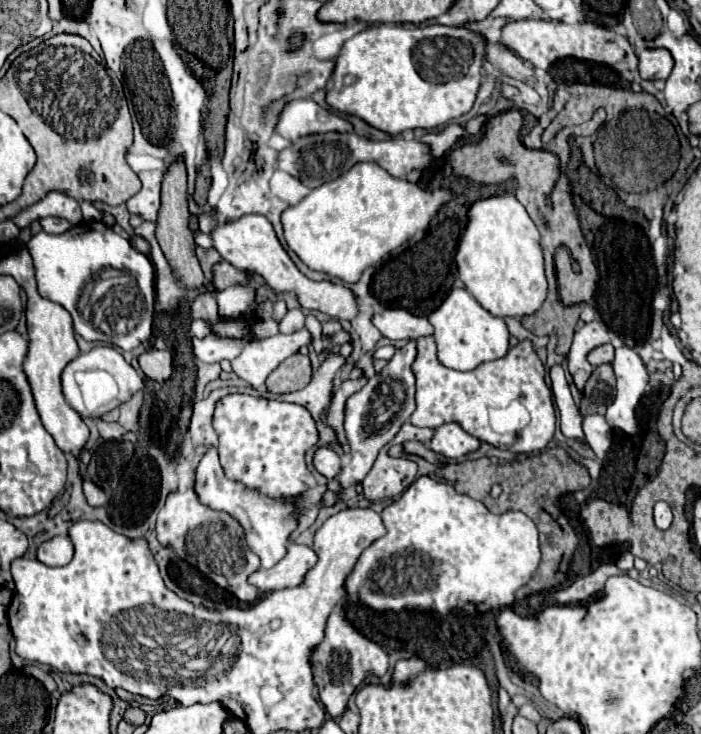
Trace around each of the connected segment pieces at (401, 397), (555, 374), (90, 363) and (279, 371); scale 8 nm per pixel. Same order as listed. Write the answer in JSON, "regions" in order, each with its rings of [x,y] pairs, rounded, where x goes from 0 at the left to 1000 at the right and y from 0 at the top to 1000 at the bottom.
{"regions":[[[[581,466],[575,474],[563,480],[563,485],[552,493],[552,499],[529,512],[524,523],[506,534],[492,548],[492,597],[498,605],[498,627],[484,646],[484,657],[489,665],[515,657],[529,640],[541,613],[563,597],[569,583],[583,575],[583,567],[592,559],[592,515],[586,507],[586,496],[592,490],[592,466]]],[[[789,499],[789,501],[783,504],[783,512],[786,512],[786,520],[789,520],[789,537],[792,537],[792,548],[795,548],[797,567],[800,567],[797,583],[800,583],[800,589],[803,589],[803,594],[835,605],[835,591],[832,591],[832,586],[829,586],[829,572],[832,572],[832,567],[826,564],[826,556],[823,556],[823,550],[820,550],[817,542],[815,542],[812,523],[809,523],[809,518],[806,518],[803,501],[800,501],[800,499]]],[[[136,471],[133,477],[113,482],[107,490],[101,490],[93,499],[87,510],[90,540],[96,550],[116,569],[141,569],[158,561],[161,556],[173,553],[201,529],[204,529],[204,515],[195,510],[195,504],[184,493],[178,493],[173,480],[158,471]]],[[[424,482],[407,488],[384,512],[381,512],[381,531],[389,537],[409,537],[435,529],[444,520],[444,493],[441,485]]]]}

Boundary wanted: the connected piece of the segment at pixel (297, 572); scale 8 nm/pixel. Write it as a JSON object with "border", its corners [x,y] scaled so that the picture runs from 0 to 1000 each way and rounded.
{"border":[[[412,741],[409,757],[398,768],[384,777],[369,774],[355,785],[355,793],[369,804],[369,809],[418,801],[432,793],[432,785],[449,771],[449,766],[452,755],[441,744]]]}

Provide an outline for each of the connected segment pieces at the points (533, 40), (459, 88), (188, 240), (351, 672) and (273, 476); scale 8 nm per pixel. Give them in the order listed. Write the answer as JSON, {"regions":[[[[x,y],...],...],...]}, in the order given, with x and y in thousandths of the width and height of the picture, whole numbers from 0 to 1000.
{"regions":[[[[743,27],[743,30],[726,30],[715,38],[715,57],[723,65],[729,65],[735,74],[740,74],[743,82],[749,82],[772,95],[780,95],[792,82],[806,79],[806,76],[866,87],[866,90],[877,93],[880,98],[906,95],[909,76],[906,76],[900,60],[894,54],[892,57],[869,57],[869,44],[872,41],[857,38],[857,35],[846,35],[843,30],[806,33],[806,30]]],[[[538,33],[492,57],[478,95],[464,128],[469,144],[486,155],[504,155],[524,166],[526,172],[546,177],[558,185],[575,177],[592,174],[621,174],[672,150],[672,139],[679,135],[683,117],[692,109],[689,94],[689,52],[666,38],[643,35],[549,35]]],[[[250,218],[233,243],[230,251],[230,283],[227,283],[227,294],[224,294],[224,313],[221,322],[230,332],[230,341],[235,343],[241,360],[247,362],[255,384],[264,392],[278,392],[284,395],[284,390],[290,390],[292,379],[284,362],[284,354],[278,349],[278,330],[275,330],[275,316],[270,313],[270,283],[267,283],[267,229],[261,218]]],[[[481,828],[478,834],[472,834],[464,856],[464,869],[458,877],[449,880],[449,888],[444,891],[444,907],[447,907],[447,926],[458,946],[458,956],[472,975],[489,973],[498,948],[509,940],[512,932],[518,932],[526,924],[526,918],[546,921],[555,910],[552,888],[541,877],[518,866],[501,850],[492,828]]],[[[332,537],[310,550],[304,580],[312,591],[312,624],[330,654],[347,657],[387,678],[429,676],[438,670],[432,657],[441,649],[435,616],[452,605],[452,583],[444,564],[424,550]]]]}

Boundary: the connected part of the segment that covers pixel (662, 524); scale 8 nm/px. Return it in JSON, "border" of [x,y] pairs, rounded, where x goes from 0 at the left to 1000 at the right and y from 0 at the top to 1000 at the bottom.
{"border":[[[949,684],[934,687],[934,714],[937,714],[937,719],[943,719],[943,722],[954,719],[954,689],[951,689]]]}

